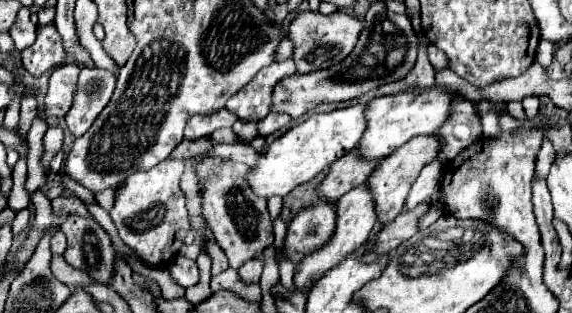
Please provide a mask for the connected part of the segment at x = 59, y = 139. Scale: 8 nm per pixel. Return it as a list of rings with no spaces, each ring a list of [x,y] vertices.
[[[51,125],[45,133],[45,155],[43,155],[43,165],[49,171],[49,163],[53,155],[63,147],[63,129],[59,125]]]

